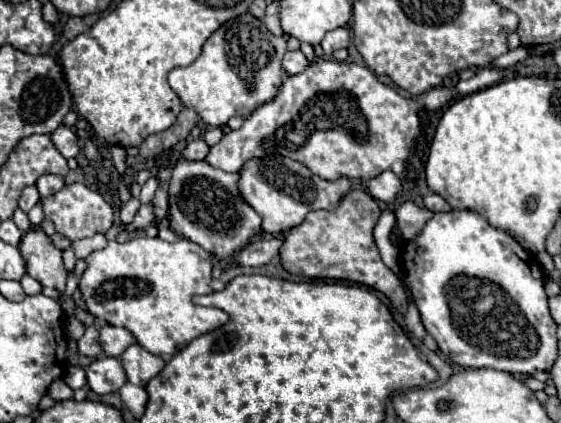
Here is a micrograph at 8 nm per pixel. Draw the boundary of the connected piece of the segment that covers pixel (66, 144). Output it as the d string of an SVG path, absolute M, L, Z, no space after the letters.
M59 127L55 129L55 133L51 133L51 141L55 145L55 149L65 157L77 157L79 153L79 139L75 135L75 131L71 127Z

